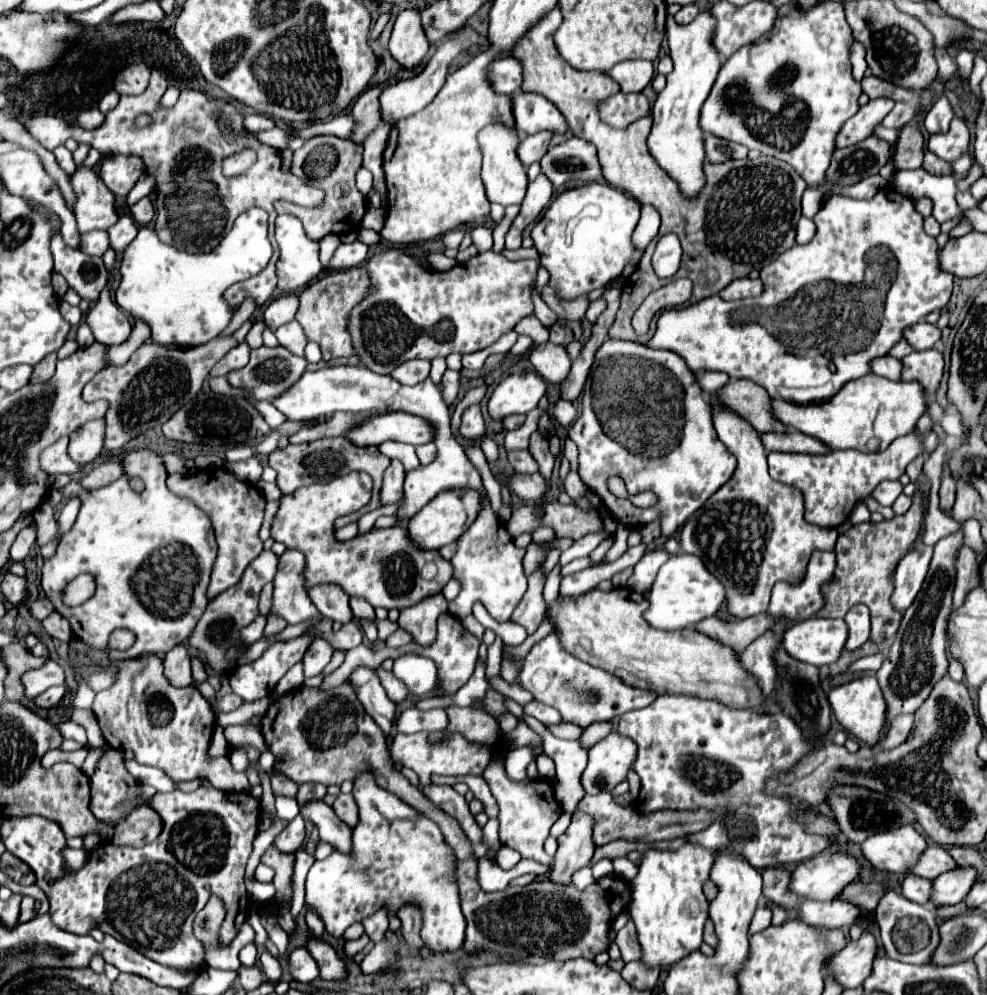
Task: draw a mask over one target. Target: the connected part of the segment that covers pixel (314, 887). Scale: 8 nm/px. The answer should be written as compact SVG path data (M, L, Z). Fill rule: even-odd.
M370 771L358 773L352 795L356 799L360 813L360 821L352 829L354 853L342 855L334 851L328 859L314 861L306 877L306 909L308 911L314 909L314 913L322 917L326 933L340 939L352 923L362 921L364 917L376 913L380 907L386 907L390 913L396 913L398 907L402 907L404 903L416 903L424 915L424 925L420 931L422 941L426 941L426 945L432 951L440 953L460 949L464 941L466 919L462 915L458 887L454 883L454 855L450 853L450 847L442 839L438 825L420 815L418 811L414 811L410 805L400 801L390 791L382 789L374 781L374 775Z

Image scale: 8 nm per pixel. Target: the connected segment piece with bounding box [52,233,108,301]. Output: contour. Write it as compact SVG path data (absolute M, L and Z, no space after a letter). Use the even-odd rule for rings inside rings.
M58 233L52 237L52 255L54 271L60 273L80 297L96 301L108 277L102 257L90 257L78 249L66 247Z

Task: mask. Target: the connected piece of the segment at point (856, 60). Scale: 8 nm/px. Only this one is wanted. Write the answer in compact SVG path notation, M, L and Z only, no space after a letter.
M852 41L852 45L850 45L850 61L852 61L852 67L854 67L854 77L856 77L856 81L860 81L862 77L864 77L864 71L866 71L866 49L864 49L864 45L860 43L860 41Z

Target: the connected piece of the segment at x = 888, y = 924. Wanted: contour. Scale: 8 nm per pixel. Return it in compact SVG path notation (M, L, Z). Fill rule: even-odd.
M886 889L878 907L876 907L876 921L880 925L880 933L882 933L882 945L884 945L884 951L890 959L898 959L902 963L928 963L932 951L936 949L938 945L938 924L935 916L928 906L919 905L917 903L908 901L906 897L894 893L894 889ZM902 917L920 917L928 923L930 931L932 931L932 939L930 939L930 945L920 951L920 953L912 953L912 955L902 955L894 941L892 941L892 929L894 925L902 919Z

